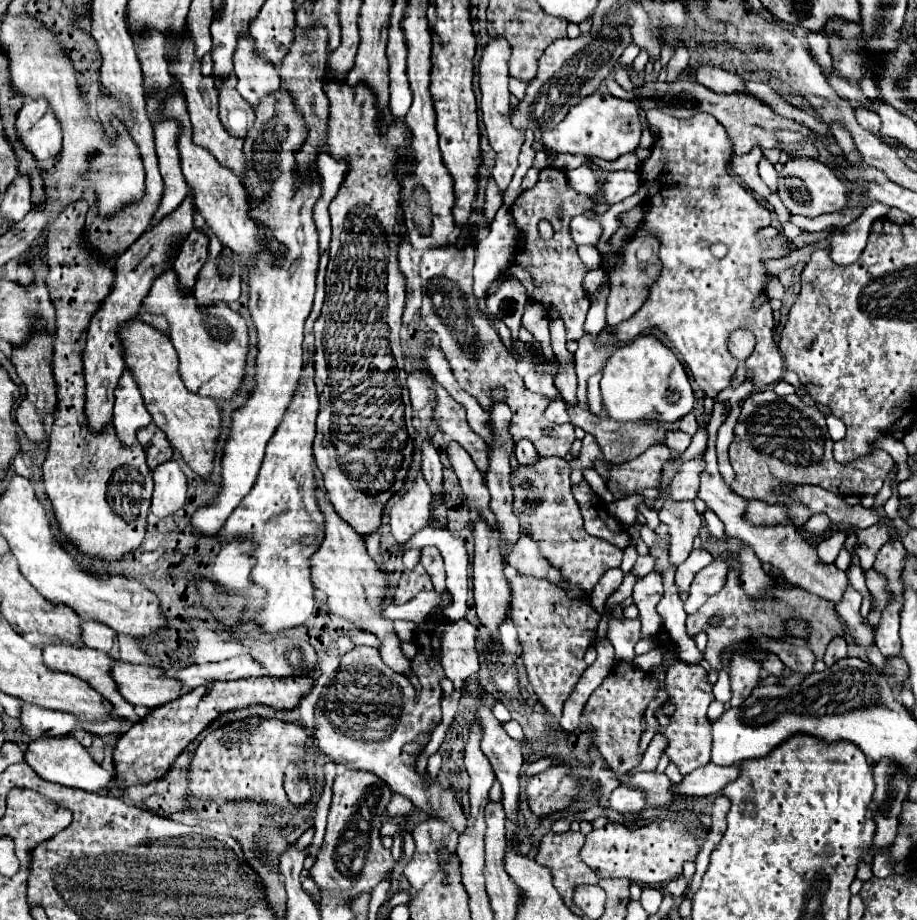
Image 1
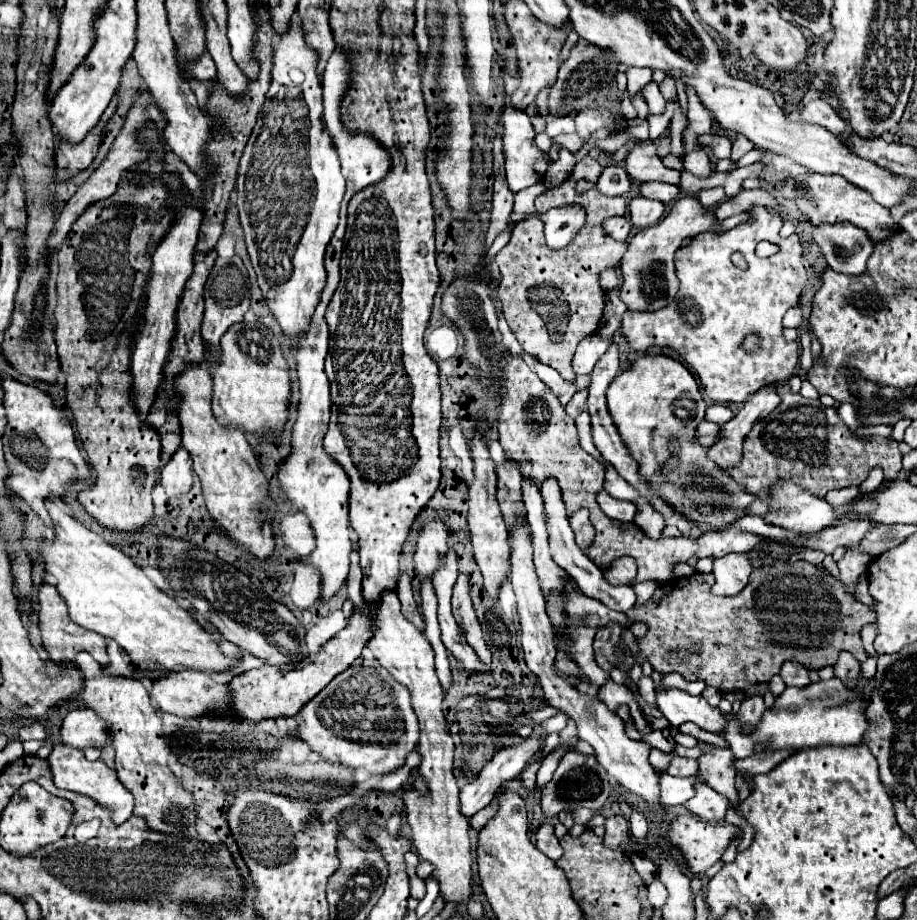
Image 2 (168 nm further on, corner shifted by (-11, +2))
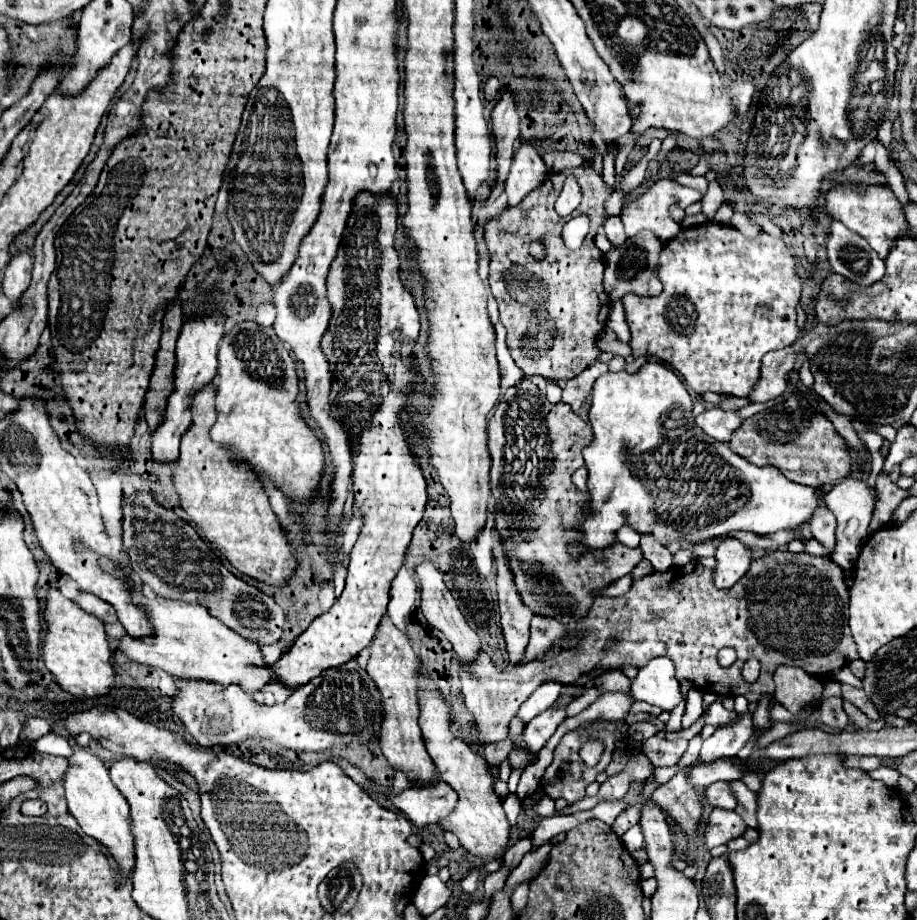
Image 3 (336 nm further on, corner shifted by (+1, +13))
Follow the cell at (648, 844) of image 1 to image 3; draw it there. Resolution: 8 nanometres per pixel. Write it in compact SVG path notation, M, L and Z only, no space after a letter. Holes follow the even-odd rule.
M714 808L710 814L710 824L704 828L704 844L706 848L728 844L734 838L744 836L746 828L746 822L734 810Z

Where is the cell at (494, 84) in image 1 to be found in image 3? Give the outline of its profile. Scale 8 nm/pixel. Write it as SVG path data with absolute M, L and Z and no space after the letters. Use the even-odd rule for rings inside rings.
M520 142L506 180L508 206L518 206L530 190L542 186L542 180L546 180L544 160L530 142Z

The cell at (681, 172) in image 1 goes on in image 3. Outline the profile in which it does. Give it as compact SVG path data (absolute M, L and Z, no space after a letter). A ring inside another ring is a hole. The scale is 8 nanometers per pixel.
M706 222L700 226L694 226L694 240L670 240L664 244L662 252L660 252L660 260L656 264L656 276L660 278L660 282L664 284L664 292L656 298L644 298L644 296L636 296L636 294L626 294L622 298L624 302L624 310L626 310L626 320L632 332L632 356L654 356L666 364L670 364L678 374L682 374L686 386L690 386L694 392L716 392L716 394L724 394L724 396L736 396L736 398L746 398L752 388L756 386L758 378L760 378L760 364L762 364L762 356L770 350L780 350L786 348L790 344L794 344L798 340L798 326L796 326L796 302L800 300L800 292L802 292L802 282L796 276L794 270L794 258L790 256L786 244L780 238L762 234L756 238L746 238L742 236L736 228L726 226L726 238L714 236L714 226L716 222Z

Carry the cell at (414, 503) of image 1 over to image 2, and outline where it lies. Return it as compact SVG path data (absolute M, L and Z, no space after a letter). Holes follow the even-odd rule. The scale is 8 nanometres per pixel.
M434 517L430 521L424 521L424 525L416 533L416 551L414 551L414 563L416 573L420 579L426 575L432 575L438 567L438 557L446 553L446 527L440 517Z

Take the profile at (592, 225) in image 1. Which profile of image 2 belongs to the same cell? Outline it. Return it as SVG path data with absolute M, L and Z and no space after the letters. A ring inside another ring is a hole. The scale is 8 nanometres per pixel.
M614 217L614 219L606 219L606 223L602 223L602 229L606 231L606 235L610 235L616 241L626 241L630 235L630 221L624 217Z

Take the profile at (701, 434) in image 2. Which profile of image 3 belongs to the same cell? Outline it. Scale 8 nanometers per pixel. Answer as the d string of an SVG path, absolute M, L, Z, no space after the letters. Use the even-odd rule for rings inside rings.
M708 408L696 418L698 426L708 436L712 436L720 442L730 442L732 432L742 426L742 420L744 418L740 418L736 412L724 412L720 408Z

